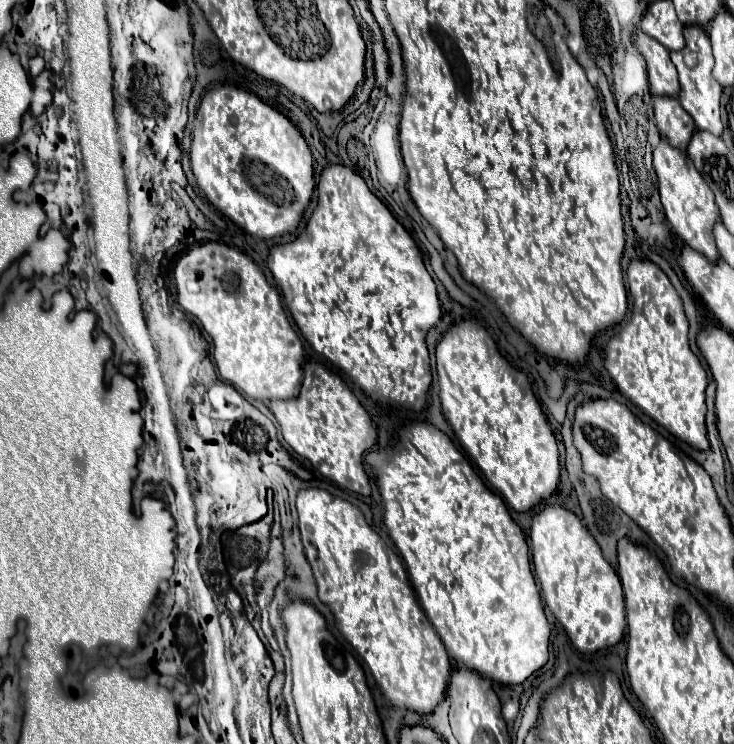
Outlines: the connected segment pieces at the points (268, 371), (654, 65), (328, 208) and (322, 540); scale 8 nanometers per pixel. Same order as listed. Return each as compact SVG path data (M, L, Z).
M218 242L194 246L178 260L173 276L178 304L186 314L192 314L202 322L214 342L214 360L224 382L256 400L294 398L298 394L302 384L302 342L286 318L276 288L268 284L266 276L244 252Z
M640 28L636 30L632 44L636 46L636 50L644 56L648 64L648 80L650 80L652 94L678 96L680 84L678 84L676 68L670 60L670 52L662 44L658 44L658 40L644 34Z
M340 164L324 168L318 182L318 206L312 212L306 230L290 244L272 247L268 268L296 326L316 352L324 354L366 394L382 404L402 400L402 406L412 410L420 410L426 404L432 372L424 332L442 316L436 284L428 274L412 236L370 192L360 174Z
M308 488L298 492L296 508L300 518L300 534L306 558L318 582L318 596L324 604L332 608L340 632L364 658L382 694L394 706L410 708L418 714L432 712L444 698L446 682L450 676L450 658L440 636L436 634L434 626L420 608L420 602L416 600L416 592L412 590L404 564L402 566L394 564L394 560L398 558L390 558L386 554L382 538L366 524L364 514L354 504L336 498L326 490Z

